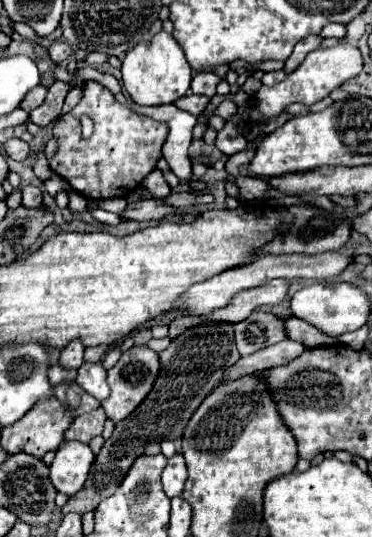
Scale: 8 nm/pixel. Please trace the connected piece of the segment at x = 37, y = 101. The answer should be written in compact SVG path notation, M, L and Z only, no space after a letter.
M45 86L35 88L35 90L29 92L29 96L21 102L21 108L23 108L25 112L31 112L31 110L39 108L39 106L43 104L43 100L45 100L45 94L47 94L47 88L45 88Z

